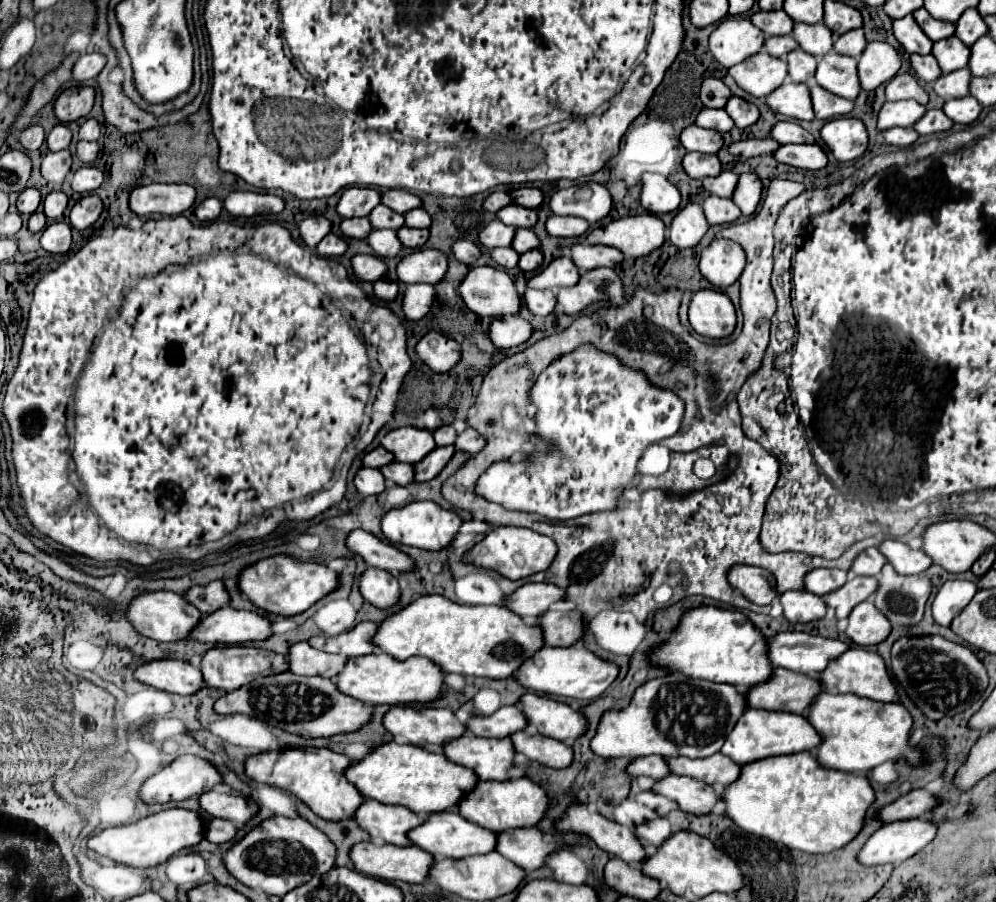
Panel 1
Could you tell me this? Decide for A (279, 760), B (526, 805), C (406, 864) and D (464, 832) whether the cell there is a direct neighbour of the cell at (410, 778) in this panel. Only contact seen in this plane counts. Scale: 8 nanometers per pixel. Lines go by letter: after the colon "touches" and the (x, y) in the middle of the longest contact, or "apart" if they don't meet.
A: touches (351, 782)
B: touches (466, 793)
C: apart
D: touches (440, 810)

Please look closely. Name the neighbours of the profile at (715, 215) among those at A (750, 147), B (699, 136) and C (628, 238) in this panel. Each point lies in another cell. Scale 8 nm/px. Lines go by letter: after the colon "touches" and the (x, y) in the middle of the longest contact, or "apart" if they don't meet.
A: apart
B: apart
C: apart

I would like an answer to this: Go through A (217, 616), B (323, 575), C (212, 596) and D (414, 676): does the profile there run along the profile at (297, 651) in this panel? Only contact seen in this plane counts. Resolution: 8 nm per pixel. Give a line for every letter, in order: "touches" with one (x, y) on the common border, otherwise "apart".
A: apart
B: apart
C: apart
D: touches (340, 669)

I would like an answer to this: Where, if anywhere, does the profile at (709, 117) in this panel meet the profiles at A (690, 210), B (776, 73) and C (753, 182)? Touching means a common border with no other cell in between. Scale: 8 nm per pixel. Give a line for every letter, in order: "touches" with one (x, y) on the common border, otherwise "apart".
A: apart
B: apart
C: apart

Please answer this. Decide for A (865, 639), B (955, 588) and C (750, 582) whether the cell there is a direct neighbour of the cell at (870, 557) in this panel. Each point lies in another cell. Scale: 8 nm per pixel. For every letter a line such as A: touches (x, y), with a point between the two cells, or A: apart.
A: apart
B: apart
C: apart

